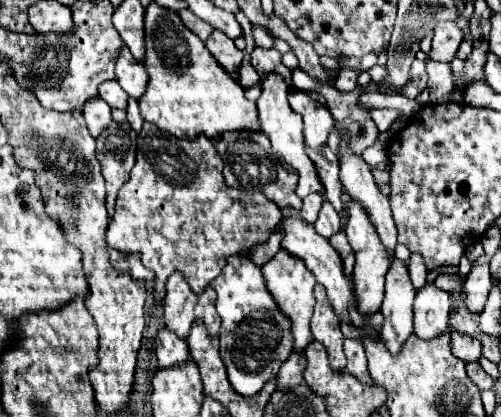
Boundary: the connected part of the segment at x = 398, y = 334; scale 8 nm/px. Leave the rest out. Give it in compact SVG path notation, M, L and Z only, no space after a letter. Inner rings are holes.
M395 259L387 273L385 299L381 305L381 313L385 321L379 331L391 355L401 351L405 339L413 335L413 299L415 299L415 291L407 267L403 261Z

